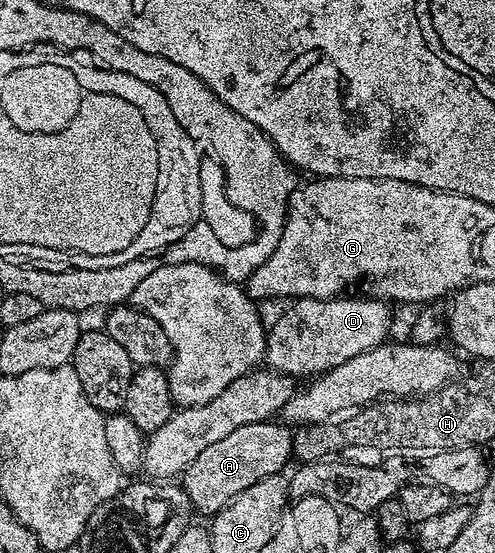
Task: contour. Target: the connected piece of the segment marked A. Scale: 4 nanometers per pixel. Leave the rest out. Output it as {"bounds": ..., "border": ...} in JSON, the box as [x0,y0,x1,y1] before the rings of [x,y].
{"bounds":[182,420,293,514],"border":[[[279,420],[259,421],[246,423],[246,427],[238,427],[238,431],[230,431],[219,443],[206,447],[182,475],[182,487],[193,510],[197,514],[221,513],[246,487],[254,487],[258,479],[283,474],[284,464],[293,460],[292,434],[293,430]]]}

